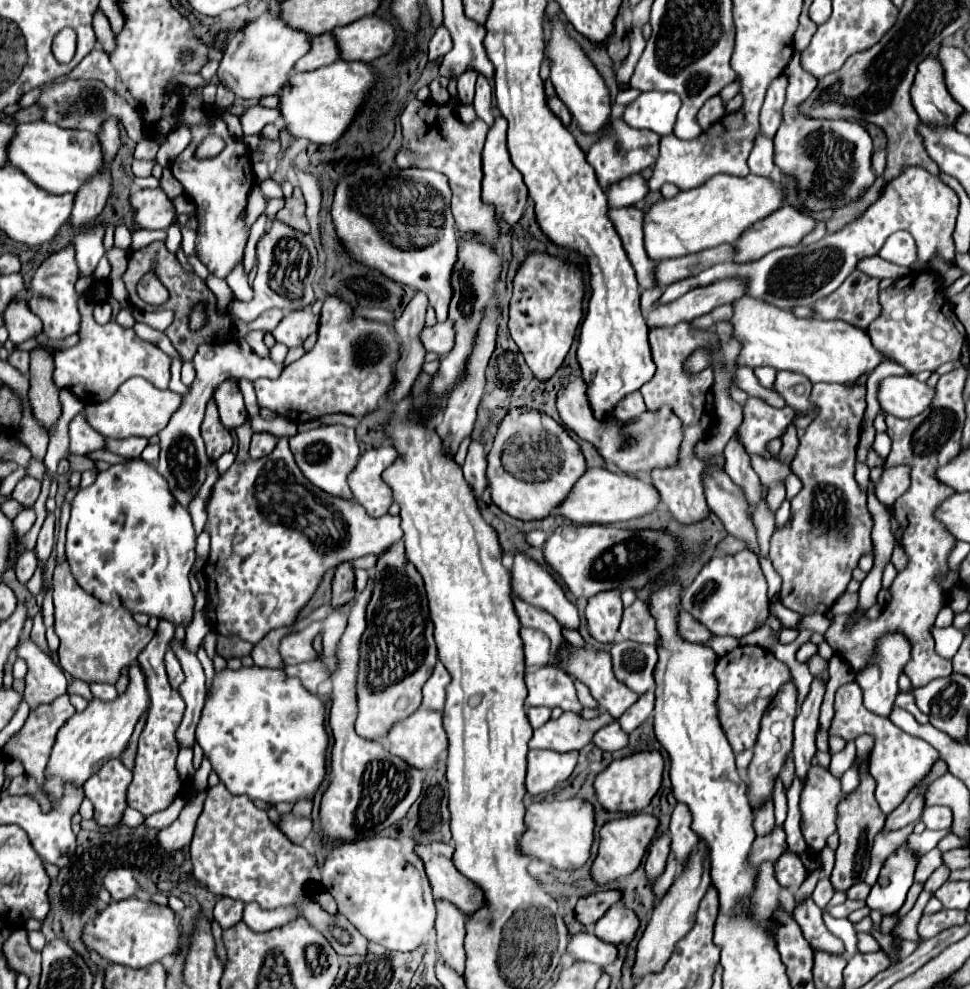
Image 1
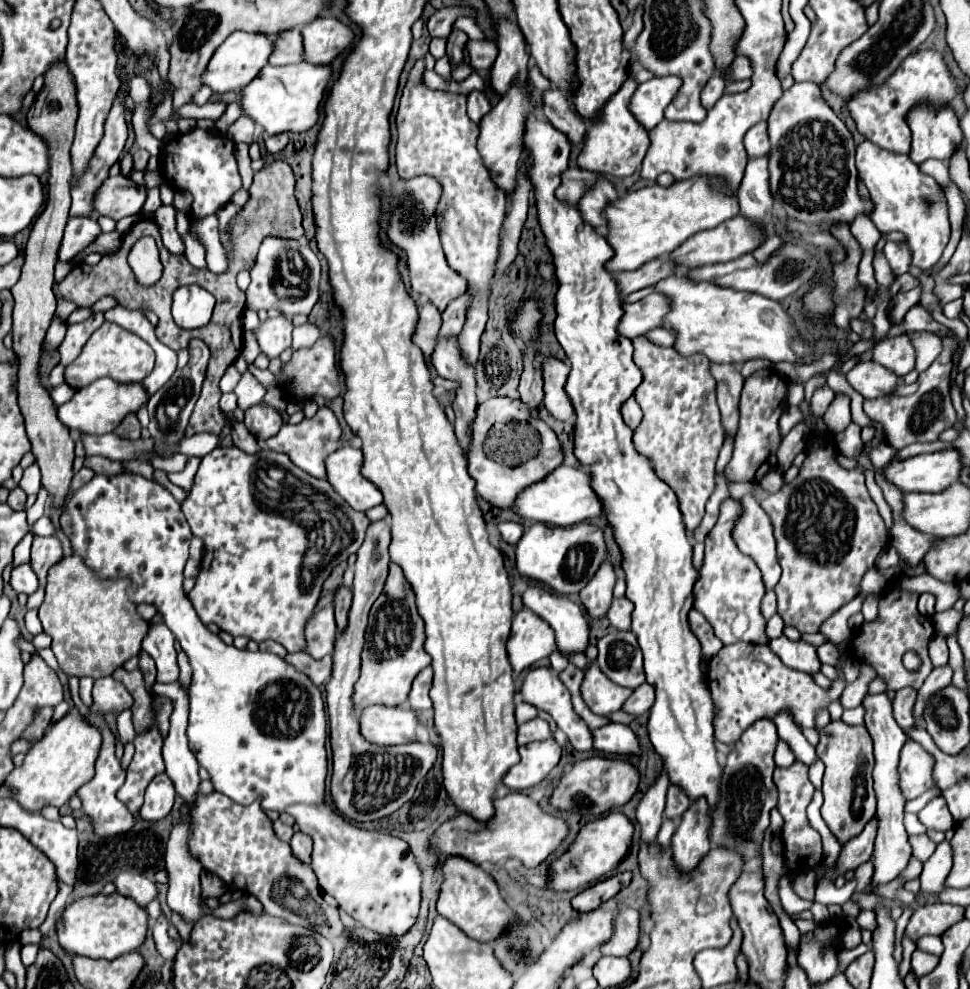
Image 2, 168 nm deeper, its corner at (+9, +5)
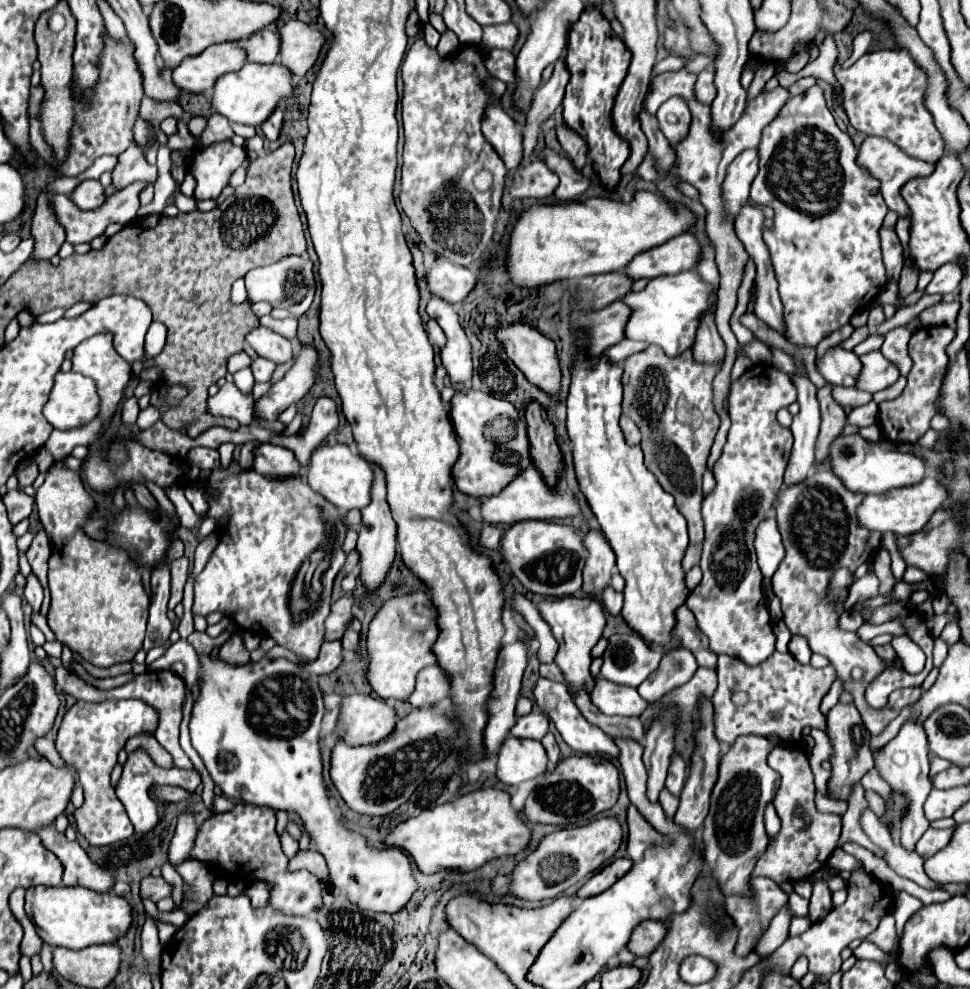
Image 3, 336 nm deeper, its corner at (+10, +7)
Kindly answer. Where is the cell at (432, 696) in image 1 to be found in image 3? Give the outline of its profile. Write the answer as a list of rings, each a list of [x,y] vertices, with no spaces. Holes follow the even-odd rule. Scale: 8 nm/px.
[[[430,666],[418,672],[416,688],[408,698],[408,702],[414,708],[428,708],[448,698],[448,694],[450,694],[450,686],[446,684],[446,676],[442,676],[442,670],[438,666]]]

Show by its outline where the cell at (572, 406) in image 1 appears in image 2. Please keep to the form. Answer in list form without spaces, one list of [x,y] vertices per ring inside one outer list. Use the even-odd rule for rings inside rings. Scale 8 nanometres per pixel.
[[[553,356],[541,360],[541,374],[545,382],[545,408],[553,418],[563,422],[573,422],[573,406],[565,392],[565,382],[569,376],[569,366]]]

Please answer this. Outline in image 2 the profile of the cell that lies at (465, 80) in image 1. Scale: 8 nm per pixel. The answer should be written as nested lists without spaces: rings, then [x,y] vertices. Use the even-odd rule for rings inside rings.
[[[453,28],[449,40],[447,40],[447,54],[451,58],[451,64],[459,64],[463,62],[463,46],[467,44],[467,34],[463,30]]]

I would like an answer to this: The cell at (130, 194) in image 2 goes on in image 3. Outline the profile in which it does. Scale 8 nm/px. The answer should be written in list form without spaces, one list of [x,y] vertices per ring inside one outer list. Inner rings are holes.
[[[84,180],[72,192],[72,202],[82,210],[100,208],[106,202],[104,186],[98,180]]]

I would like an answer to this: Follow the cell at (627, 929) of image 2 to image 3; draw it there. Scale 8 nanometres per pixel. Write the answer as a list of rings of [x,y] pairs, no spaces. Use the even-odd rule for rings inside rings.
[[[644,920],[642,924],[638,924],[638,928],[634,928],[630,940],[628,940],[628,950],[640,958],[640,956],[648,956],[664,938],[666,928],[660,920]]]

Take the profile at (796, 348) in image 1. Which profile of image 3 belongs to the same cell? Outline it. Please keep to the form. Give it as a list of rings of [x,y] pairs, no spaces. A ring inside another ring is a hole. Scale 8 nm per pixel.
[[[696,272],[652,278],[642,292],[628,292],[622,298],[630,308],[634,308],[626,324],[626,338],[656,344],[664,348],[668,356],[682,354],[694,346],[700,322],[712,308],[716,308],[716,302],[712,302],[716,292],[718,288],[710,288],[710,284],[706,284]]]

